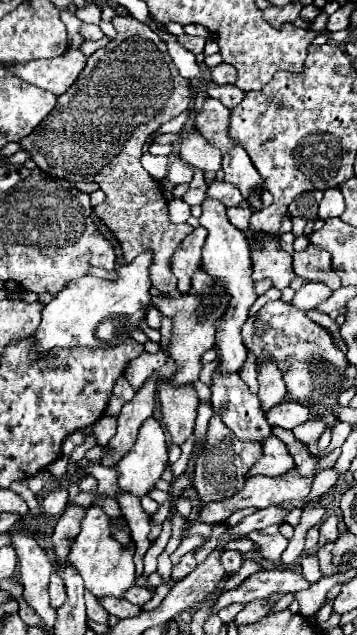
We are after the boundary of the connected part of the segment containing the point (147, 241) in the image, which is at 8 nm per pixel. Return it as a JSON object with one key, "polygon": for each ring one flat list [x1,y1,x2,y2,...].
{"polygon":[[114,16,112,24,116,38,88,58,76,84,58,98,56,108,40,122,40,128,20,140,20,146,50,176,96,182,106,194,106,202,94,208,94,216,120,242,124,262,128,264,140,252,150,250,152,286,169,293,177,287,176,276,168,266,170,258,194,228,168,222,168,202,164,192,156,192,160,182,142,168,140,156,148,136,184,112,194,94,190,82,178,74,164,40,148,24,140,24,134,16]]}

